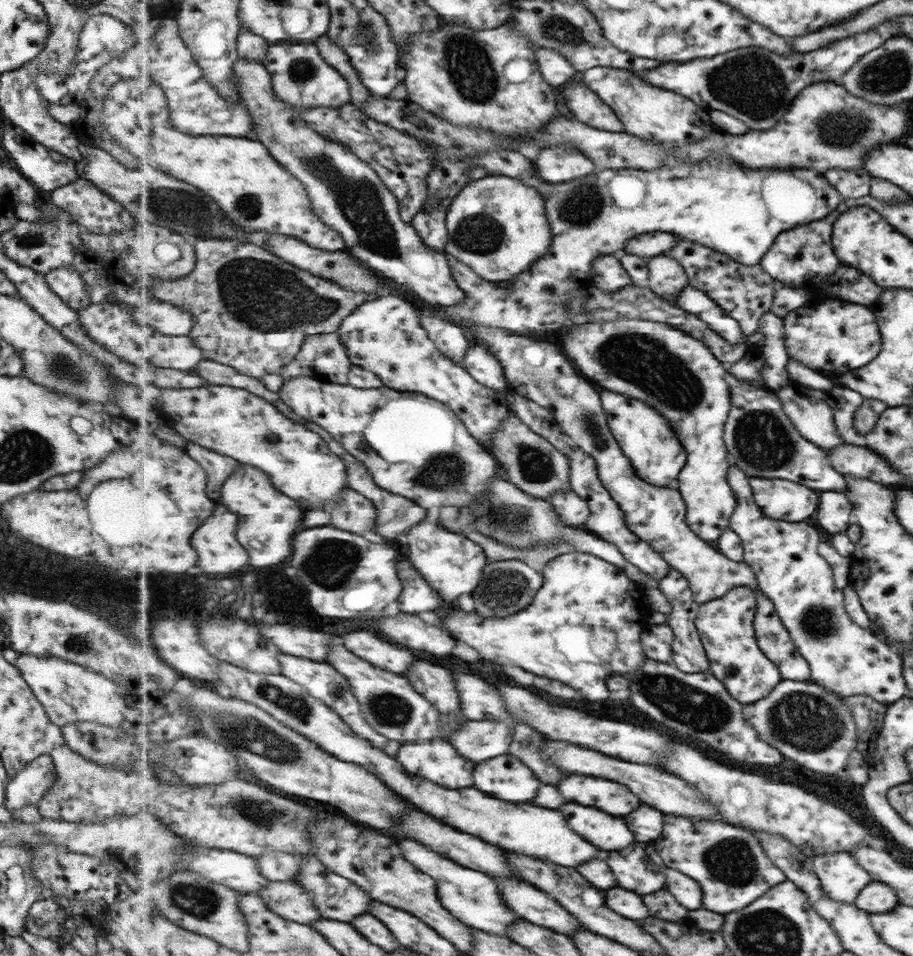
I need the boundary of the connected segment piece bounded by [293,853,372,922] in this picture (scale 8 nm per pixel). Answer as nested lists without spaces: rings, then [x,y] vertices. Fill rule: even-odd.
[[[307,853],[297,855],[300,855],[301,859],[301,872],[296,880],[293,881],[304,886],[306,891],[310,892],[314,905],[319,908],[321,917],[339,922],[353,922],[355,916],[359,917],[367,912],[367,908],[369,908],[369,904],[372,901],[370,893],[363,890],[358,884],[355,884],[354,881],[349,880],[347,877],[333,872],[315,855],[308,855]]]

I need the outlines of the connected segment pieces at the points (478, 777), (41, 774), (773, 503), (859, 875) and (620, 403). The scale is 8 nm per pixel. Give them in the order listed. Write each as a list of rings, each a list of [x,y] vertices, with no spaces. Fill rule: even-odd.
[[[509,752],[475,768],[475,788],[509,802],[533,800],[541,782],[530,765]]]
[[[37,757],[9,778],[4,792],[4,807],[9,811],[19,810],[28,804],[37,806],[42,794],[53,784],[55,777],[49,757]]]
[[[750,477],[756,503],[769,518],[787,522],[803,522],[815,512],[818,491],[796,482]]]
[[[835,852],[812,857],[812,868],[821,881],[822,895],[835,902],[853,903],[863,887],[871,882],[849,852]]]
[[[603,390],[603,406],[608,423],[638,477],[653,486],[674,486],[688,459],[688,452],[679,440],[667,417],[642,400],[633,400],[617,392]]]

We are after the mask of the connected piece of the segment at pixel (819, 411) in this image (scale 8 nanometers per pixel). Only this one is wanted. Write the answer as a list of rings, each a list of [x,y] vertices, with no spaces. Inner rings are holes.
[[[791,382],[776,393],[801,436],[827,451],[845,443],[836,433],[833,413],[824,401],[825,391]]]

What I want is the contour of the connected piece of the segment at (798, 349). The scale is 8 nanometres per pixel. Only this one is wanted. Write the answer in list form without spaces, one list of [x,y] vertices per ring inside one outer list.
[[[810,296],[801,308],[791,311],[784,318],[784,333],[790,358],[820,374],[827,372],[829,375],[832,373],[838,376],[847,371],[857,370],[873,360],[880,349],[880,334],[873,313],[866,306],[841,299]]]

